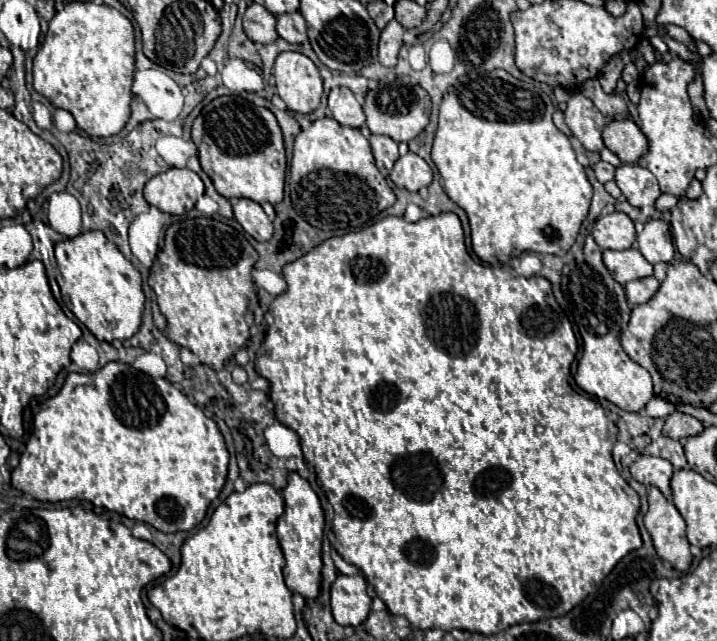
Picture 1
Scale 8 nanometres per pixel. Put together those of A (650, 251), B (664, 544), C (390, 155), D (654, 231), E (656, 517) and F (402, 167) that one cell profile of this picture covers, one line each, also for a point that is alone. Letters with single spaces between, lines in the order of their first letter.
A D
B E
C
F

